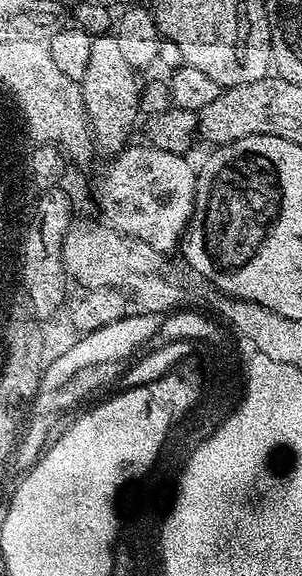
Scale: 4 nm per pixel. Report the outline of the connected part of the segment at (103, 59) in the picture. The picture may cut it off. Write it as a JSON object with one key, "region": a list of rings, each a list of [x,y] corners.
{"region":[[[106,33],[92,38],[88,72],[80,82],[83,93],[81,105],[82,108],[83,105],[85,107],[83,109],[96,148],[109,153],[108,155],[119,154],[128,146],[137,117],[140,118],[141,83],[138,83],[136,75],[138,75],[136,68],[129,65],[114,34]]]}

